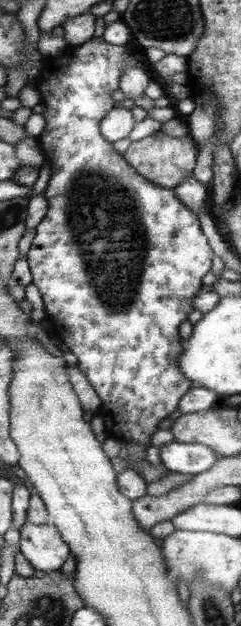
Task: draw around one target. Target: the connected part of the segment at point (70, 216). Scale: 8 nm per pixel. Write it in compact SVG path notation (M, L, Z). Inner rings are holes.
M94 36L80 45L67 47L58 57L46 58L44 61L36 80L36 89L41 95L40 103L45 106L45 111L42 114L46 124L38 139L41 148L44 150L46 163L50 166L50 177L44 190L48 207L45 216L34 228L36 233L26 257L32 274L32 283L39 288L45 304L46 315L49 315L51 334L57 343L65 344L68 351L77 357L77 367L89 380L91 386L95 388L100 398L100 406L96 414L103 418L108 438L124 444L128 442L142 444L148 448L152 446L151 436L159 430L159 422L179 408L182 396L191 388L190 378L183 374L182 366L179 366L179 356L183 353L181 351L181 336L179 336L177 326L193 310L193 298L201 288L201 278L211 270L213 252L207 244L207 238L201 232L201 226L199 226L199 220L195 218L194 211L191 211L187 205L179 200L177 193L173 189L160 187L141 176L126 161L126 157L115 151L112 143L105 140L105 137L101 134L101 120L115 106L115 100L113 100L111 94L119 88L119 80L122 80L122 74L127 69L128 62L132 62L136 68L147 71L146 63L137 59L135 55L129 54L125 46L107 44L102 38Z

